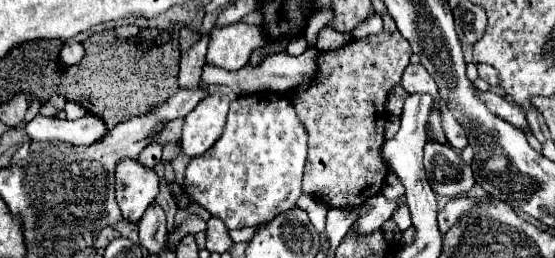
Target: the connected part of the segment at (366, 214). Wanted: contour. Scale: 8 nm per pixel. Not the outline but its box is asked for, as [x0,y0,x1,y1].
[352,194,404,234]

